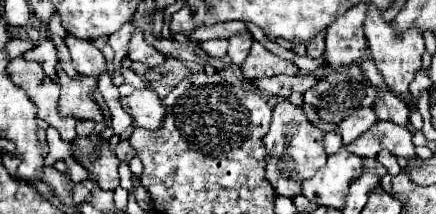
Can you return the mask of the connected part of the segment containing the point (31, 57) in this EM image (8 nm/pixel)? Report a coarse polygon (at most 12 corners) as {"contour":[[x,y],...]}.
{"contour":[[50,39],[40,41],[24,53],[28,61],[38,61],[44,73],[56,77],[56,47]]}

